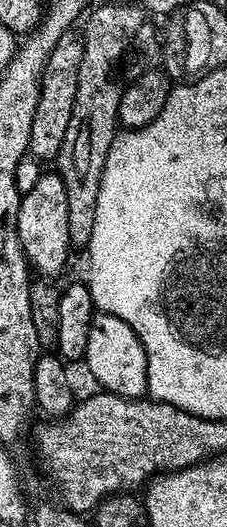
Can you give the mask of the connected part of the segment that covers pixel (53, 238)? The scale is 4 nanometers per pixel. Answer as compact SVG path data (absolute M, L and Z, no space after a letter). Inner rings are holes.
M42 172L39 183L22 196L17 216L17 238L25 260L34 274L45 279L56 278L56 273L64 271L71 250L67 231L67 187L63 187L60 172L52 172Z

